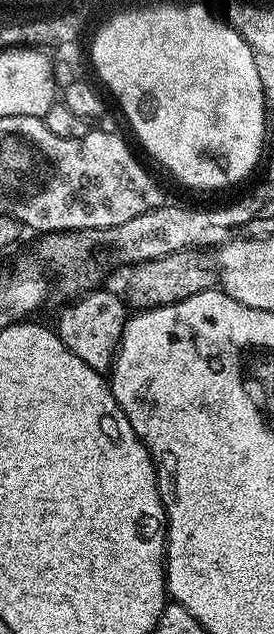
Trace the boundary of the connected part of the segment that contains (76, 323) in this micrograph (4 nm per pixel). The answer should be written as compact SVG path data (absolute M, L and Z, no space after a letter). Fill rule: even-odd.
M89 290L58 312L55 329L63 344L67 344L67 348L71 348L71 352L75 352L83 364L105 372L112 367L113 359L117 357L121 332L127 321L125 310L127 311L127 303L112 290Z

